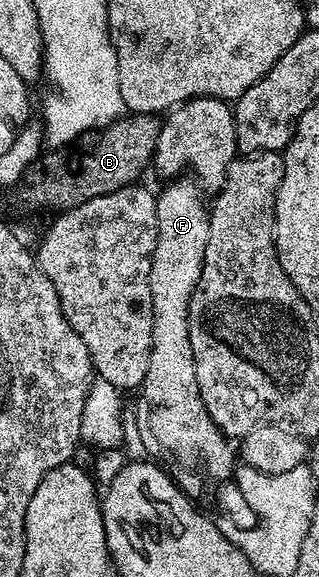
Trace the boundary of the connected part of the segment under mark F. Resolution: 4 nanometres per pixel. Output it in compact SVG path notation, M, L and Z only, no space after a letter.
M177 177L165 186L168 187L156 194L158 236L154 244L150 276L146 279L152 301L150 368L146 368L144 384L139 387L140 399L134 406L134 413L142 444L145 445L151 459L167 470L172 481L184 494L196 498L206 478L224 478L227 474L229 477L233 473L236 452L231 441L221 434L217 425L210 420L202 404L202 396L198 388L198 372L194 364L194 348L190 348L190 332L188 331L190 296L202 276L202 264L206 260L206 240L210 240L210 224L208 223L210 210L206 205L206 198L204 202L205 195L201 187L191 177Z

